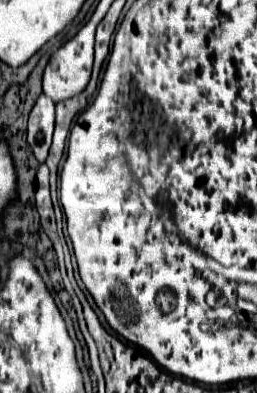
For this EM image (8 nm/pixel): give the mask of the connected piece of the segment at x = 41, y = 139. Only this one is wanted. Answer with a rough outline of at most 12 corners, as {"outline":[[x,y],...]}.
{"outline":[[41,94],[29,114],[27,140],[39,162],[47,158],[55,102]]}

